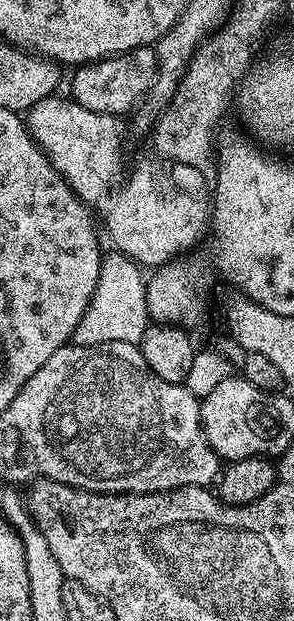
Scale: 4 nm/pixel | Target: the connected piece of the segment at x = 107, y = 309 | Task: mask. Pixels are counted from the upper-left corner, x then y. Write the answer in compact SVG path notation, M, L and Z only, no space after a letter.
M120 252L106 253L101 260L99 284L91 296L91 304L73 333L78 346L94 346L108 342L140 343L143 332L151 325L147 302L147 278L142 267Z

